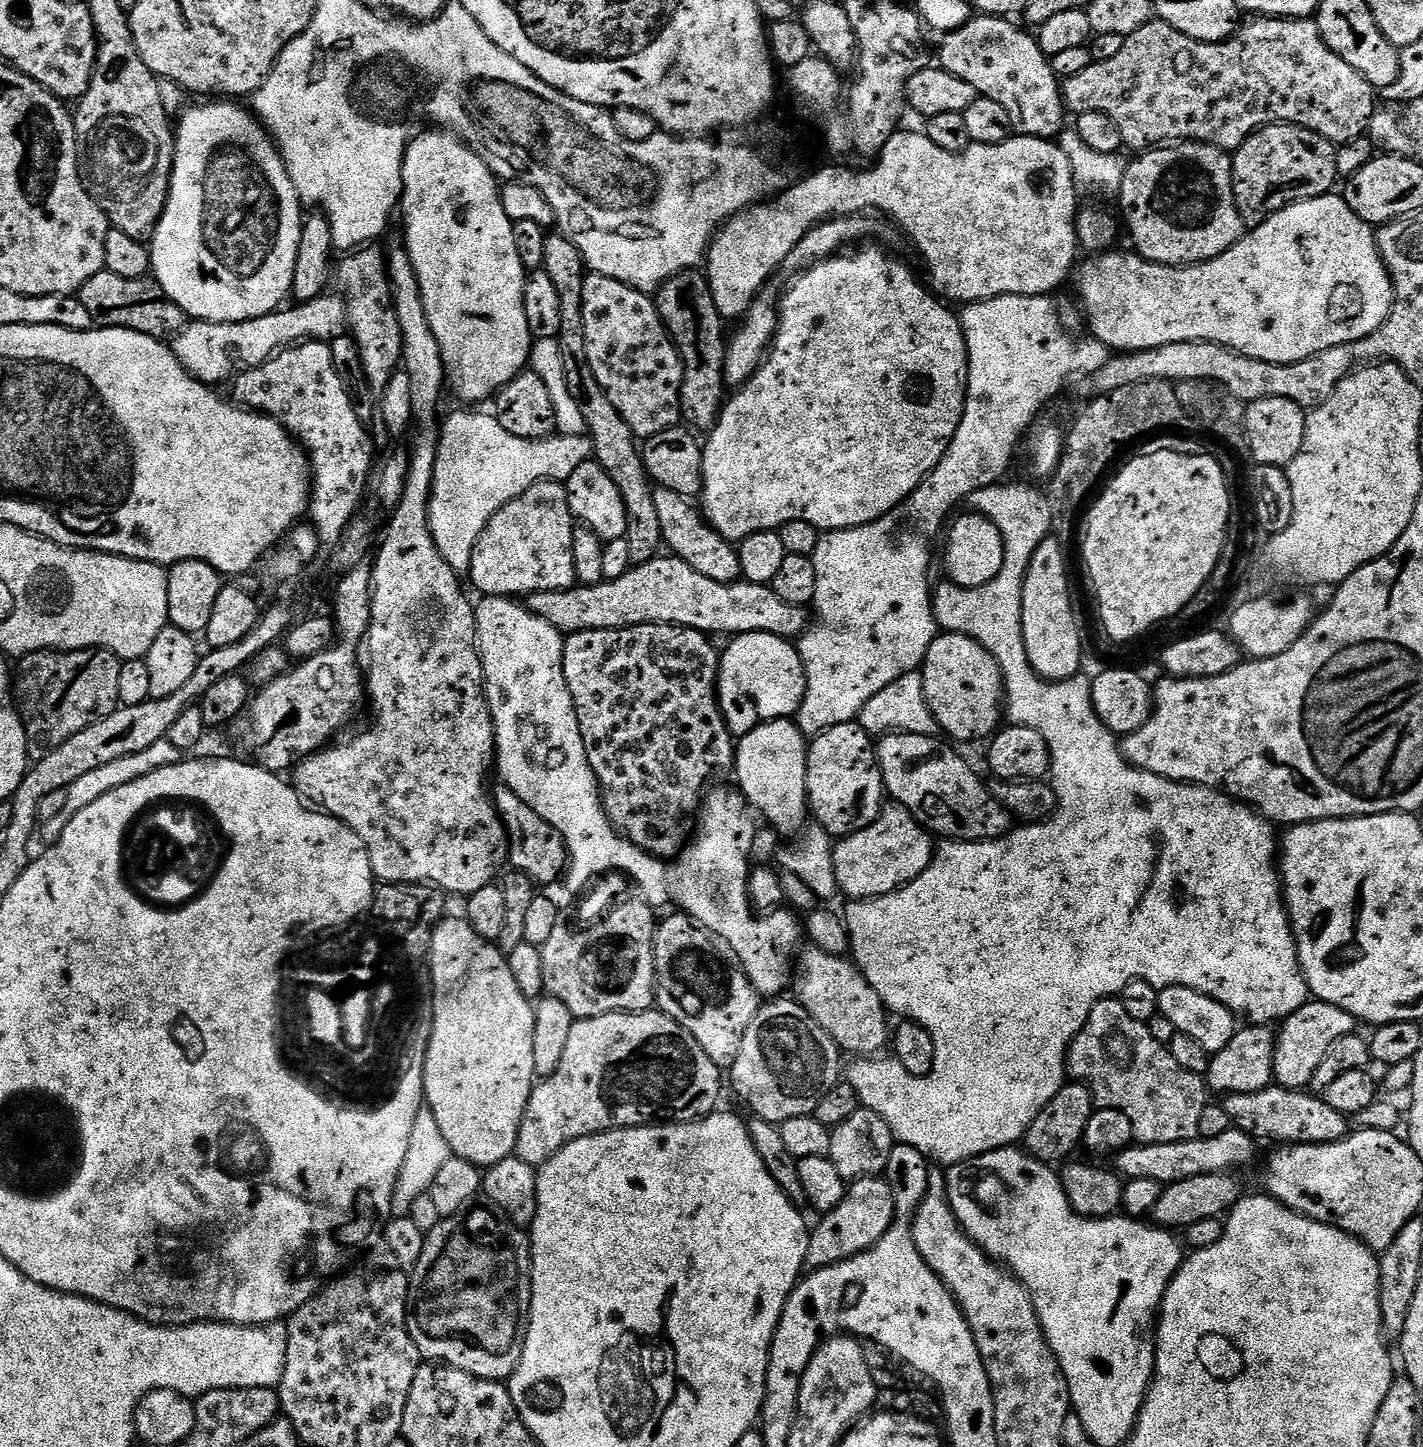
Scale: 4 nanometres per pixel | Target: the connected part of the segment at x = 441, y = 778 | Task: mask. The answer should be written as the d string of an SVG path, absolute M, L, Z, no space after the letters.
M397 238L397 240L392 240L386 247L386 263L388 265L388 281L390 282L390 290L392 291L392 305L394 306L394 314L398 318L398 330L402 330L402 354L400 355L400 363L402 365L402 371L406 373L410 378L410 406L412 407L412 419L414 421L414 431L411 433L412 436L412 448L410 447L410 455L408 458L408 473L406 474L406 486L402 490L402 496L398 502L396 508L391 509L390 515L392 516L388 520L388 529L384 532L384 541L380 544L380 553L377 554L376 560L372 564L372 605L370 606L370 624L368 626L368 636L364 639L362 645L362 667L364 669L364 674L366 677L366 696L370 701L372 700L372 725L369 726L365 732L360 732L357 736L352 736L349 740L344 740L339 744L339 742L333 742L328 745L326 748L321 748L319 752L315 752L313 756L307 756L306 759L297 764L294 771L291 773L290 780L294 785L297 792L300 793L301 797L309 805L315 806L319 811L338 818L346 826L350 826L350 830L354 830L354 834L358 834L358 838L362 838L362 846L366 846L366 854L370 858L370 866L372 867L373 877L377 881L385 880L383 883L385 885L391 886L394 884L422 884L425 886L431 886L434 888L440 889L441 892L445 894L451 894L460 896L460 898L466 898L470 894L474 894L478 890L482 890L482 886L493 883L494 877L492 876L496 872L496 855L501 855L502 849L506 844L506 837L504 835L504 828L500 825L500 816L497 815L493 799L490 797L490 788L488 792L488 771L493 771L494 768L494 755L496 752L496 732L492 729L492 716L488 713L488 699L484 696L484 671L482 670L482 662L480 661L480 649L476 646L476 609L474 607L473 601L468 601L464 597L464 592L460 589L460 580L461 577L456 573L453 568L446 562L446 558L442 558L442 554L438 550L438 546L434 542L432 537L432 531L428 525L428 502L432 497L432 482L434 478L434 466L438 460L438 450L440 449L440 429L442 427L441 417L438 415L436 417L436 411L440 408L440 395L443 392L446 392L446 377L444 374L444 363L442 362L442 350L438 346L438 338L434 338L434 330L430 330L430 318L426 318L426 306L422 302L422 286L418 286L418 274L414 270L414 262L410 260L410 254L408 253L406 244L403 239Z

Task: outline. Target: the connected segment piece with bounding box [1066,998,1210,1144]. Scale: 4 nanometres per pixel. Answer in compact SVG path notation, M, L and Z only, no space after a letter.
M1119 999L1099 1000L1088 1011L1088 1020L1068 1047L1066 1072L1073 1081L1085 1084L1096 1108L1113 1108L1130 1120L1132 1139L1137 1144L1169 1144L1198 1137L1198 1118L1209 1103L1210 1092L1204 1076L1195 1076L1178 1066L1165 1045L1150 1034L1147 1024L1138 1022L1122 1010Z

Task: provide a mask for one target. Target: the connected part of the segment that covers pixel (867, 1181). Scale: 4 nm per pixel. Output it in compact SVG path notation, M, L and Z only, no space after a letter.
M871 1176L851 1181L847 1185L842 1202L834 1210L819 1217L820 1225L811 1229L804 1267L808 1272L819 1268L828 1268L832 1264L841 1264L843 1260L854 1258L863 1252L869 1252L882 1239L896 1219L896 1203L888 1181Z

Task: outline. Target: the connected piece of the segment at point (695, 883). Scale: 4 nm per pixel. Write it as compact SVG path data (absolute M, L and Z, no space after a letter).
M735 787L715 788L703 797L694 835L671 861L671 899L674 904L676 900L683 915L736 955L735 963L761 997L776 998L787 984L789 987L789 972L801 947L802 924L791 911L773 910L767 914L754 911L748 897L748 859L756 840L756 824L748 817L750 805Z

